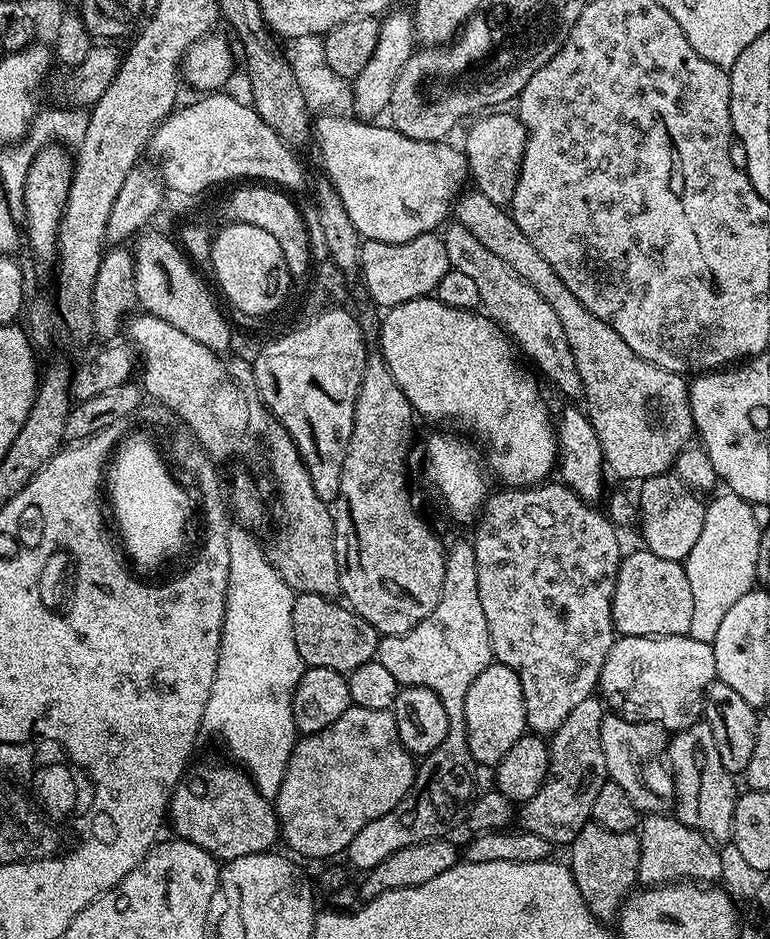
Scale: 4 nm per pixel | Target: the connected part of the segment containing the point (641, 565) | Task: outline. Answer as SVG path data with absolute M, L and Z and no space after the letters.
M647 550L623 557L614 582L612 625L621 636L687 636L694 615L690 578L679 560L658 558Z

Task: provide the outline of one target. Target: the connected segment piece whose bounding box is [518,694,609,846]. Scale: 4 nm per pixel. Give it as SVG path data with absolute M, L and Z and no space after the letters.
M599 695L586 698L586 702L574 706L566 722L553 732L548 745L548 773L534 798L523 801L518 808L518 824L525 832L546 838L553 846L571 845L574 838L592 819L594 798L609 779L606 754L602 754L603 718L606 704Z

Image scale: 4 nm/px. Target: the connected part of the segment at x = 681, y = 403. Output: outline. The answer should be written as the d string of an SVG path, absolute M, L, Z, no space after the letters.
M464 190L454 201L454 220L470 230L490 254L502 258L518 278L530 282L530 286L550 302L554 314L558 314L584 387L582 400L588 403L586 415L598 434L598 442L602 442L607 471L620 480L633 482L665 475L675 465L678 454L694 440L689 381L681 373L646 362L626 346L618 330L606 326L602 318L594 318L594 314L566 290L566 282L554 274L554 266L538 254L530 238L518 230L518 222L514 222L507 207L490 202L481 192Z

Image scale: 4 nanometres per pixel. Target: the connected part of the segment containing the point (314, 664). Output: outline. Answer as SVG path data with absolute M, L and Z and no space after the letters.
M301 592L292 602L294 646L309 668L329 668L345 674L373 660L380 636L357 612L335 599Z

